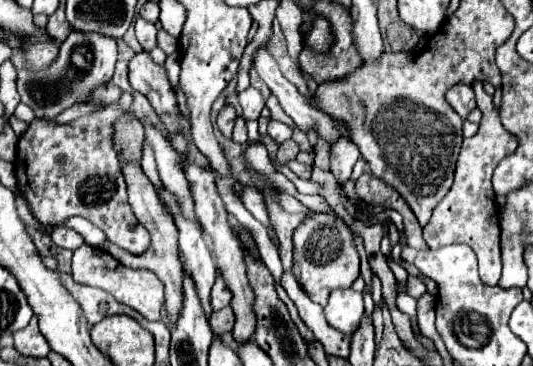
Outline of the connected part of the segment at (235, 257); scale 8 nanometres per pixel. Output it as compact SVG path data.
M186 158L186 178L190 182L190 188L192 188L192 196L194 196L194 204L196 204L196 216L204 228L204 232L210 236L212 240L212 254L216 258L216 266L226 282L226 286L232 290L232 308L234 308L234 314L236 314L236 324L234 324L234 338L238 342L244 342L248 338L252 338L254 334L254 328L256 328L256 314L252 310L252 302L254 302L254 292L252 288L248 286L248 278L246 278L246 264L244 264L244 256L242 256L242 250L240 250L240 244L238 240L234 238L232 230L230 230L230 224L226 222L226 208L222 204L222 198L214 186L214 178L212 174L208 174L206 170L202 170L200 166L196 166L194 162L190 162Z

